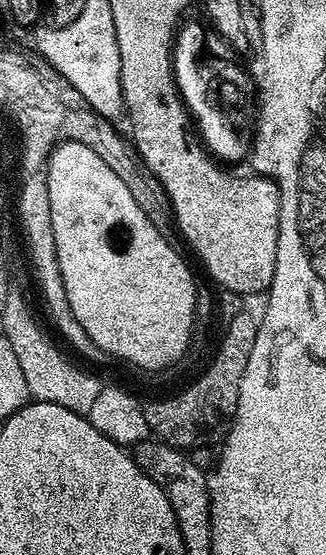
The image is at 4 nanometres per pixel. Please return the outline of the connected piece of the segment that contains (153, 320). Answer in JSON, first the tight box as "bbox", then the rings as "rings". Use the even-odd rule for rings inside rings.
{"bbox":[44,140,199,372],"rings":[[[66,140],[64,144],[56,145],[49,153],[48,161],[44,165],[44,172],[47,195],[50,198],[51,230],[55,234],[58,266],[62,272],[67,302],[70,303],[71,310],[74,311],[74,316],[79,320],[80,326],[83,326],[83,330],[90,335],[95,346],[99,346],[113,360],[114,358],[126,360],[127,363],[134,364],[137,368],[146,368],[149,372],[157,372],[160,368],[171,367],[188,350],[189,339],[192,338],[193,332],[195,333],[199,285],[193,281],[192,270],[185,265],[184,258],[165,241],[168,240],[166,233],[159,231],[151,222],[151,218],[147,218],[147,214],[143,214],[143,210],[139,210],[139,202],[135,202],[135,198],[131,198],[131,190],[127,190],[123,178],[119,178],[119,174],[115,174],[115,170],[111,170],[111,166],[107,166],[107,162],[103,162],[103,158],[99,158],[99,154],[95,154],[95,150],[91,150],[79,142]]]}

